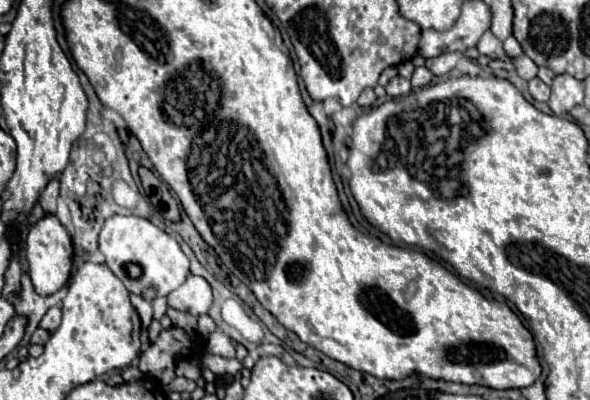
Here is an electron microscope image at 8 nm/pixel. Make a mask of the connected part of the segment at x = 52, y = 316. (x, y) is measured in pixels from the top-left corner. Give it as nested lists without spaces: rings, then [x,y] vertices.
[[[55,305],[55,307],[51,307],[51,309],[45,313],[45,317],[41,319],[39,327],[53,333],[53,331],[59,327],[59,323],[61,323],[61,307]]]

